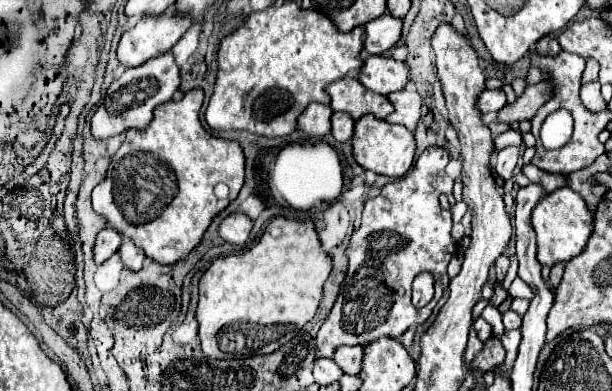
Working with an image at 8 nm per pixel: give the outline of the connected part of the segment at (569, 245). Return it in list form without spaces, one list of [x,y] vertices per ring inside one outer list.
[[[562,187],[562,189],[556,189],[554,193],[544,195],[532,211],[532,225],[538,241],[538,261],[542,265],[552,267],[554,263],[560,263],[560,261],[566,263],[572,257],[576,257],[584,249],[592,233],[592,221],[594,221],[592,213],[588,211],[584,199],[570,187]]]

